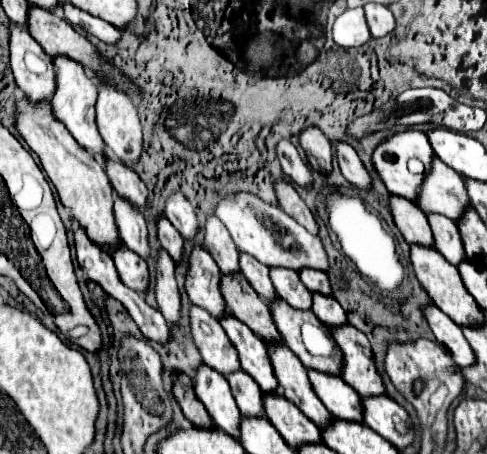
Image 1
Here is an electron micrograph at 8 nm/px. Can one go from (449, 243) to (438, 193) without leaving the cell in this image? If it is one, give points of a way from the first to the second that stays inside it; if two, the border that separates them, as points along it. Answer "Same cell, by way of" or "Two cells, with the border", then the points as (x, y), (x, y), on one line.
Two cells, with the border (426, 214), (442, 214), (446, 217), (449, 217), (450, 219), (453, 219), (456, 222)

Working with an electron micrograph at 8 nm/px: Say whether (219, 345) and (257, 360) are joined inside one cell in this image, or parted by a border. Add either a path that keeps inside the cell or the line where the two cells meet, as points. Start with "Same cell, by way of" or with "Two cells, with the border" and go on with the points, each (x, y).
Two cells, with the border (219, 320), (230, 343), (238, 352), (241, 368)

